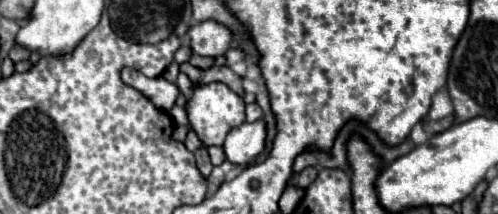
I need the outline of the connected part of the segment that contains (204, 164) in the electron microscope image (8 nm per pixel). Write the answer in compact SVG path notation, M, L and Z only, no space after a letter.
M200 148L198 152L195 152L196 164L198 164L198 170L208 178L210 172L212 172L212 162L210 162L210 156L206 152L206 148Z

